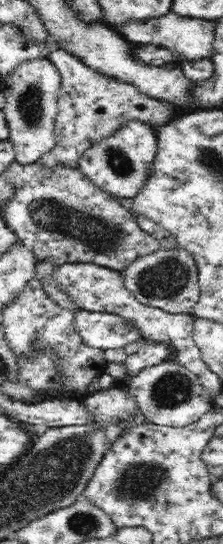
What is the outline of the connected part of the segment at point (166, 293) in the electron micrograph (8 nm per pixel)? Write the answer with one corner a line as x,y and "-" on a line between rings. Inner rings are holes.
137,216
142,230
149,232
159,241
160,247
147,256
140,256
123,269
124,284
132,294
145,305
161,308
173,314
191,313
191,308
199,300
199,276
195,257
186,248
179,246
171,232
151,222
149,218

